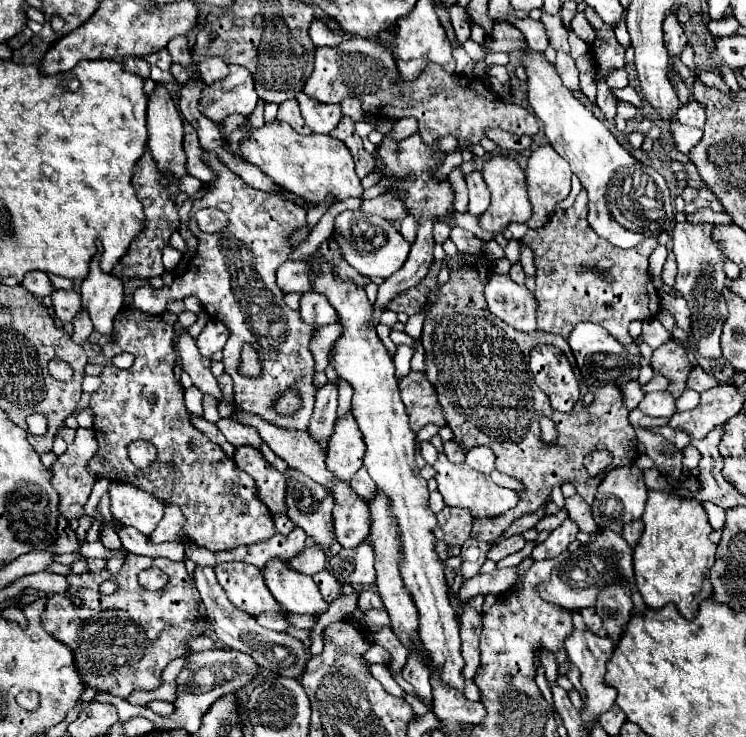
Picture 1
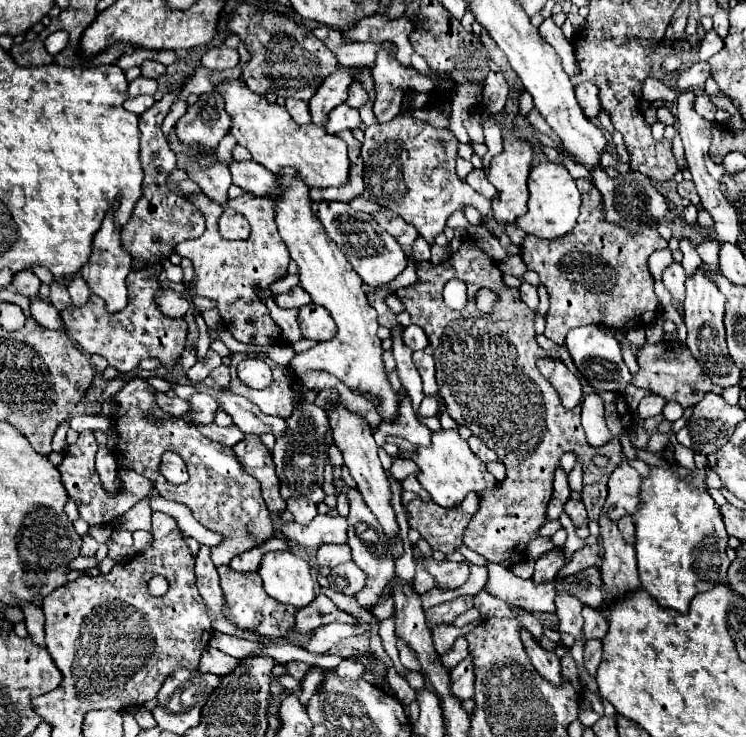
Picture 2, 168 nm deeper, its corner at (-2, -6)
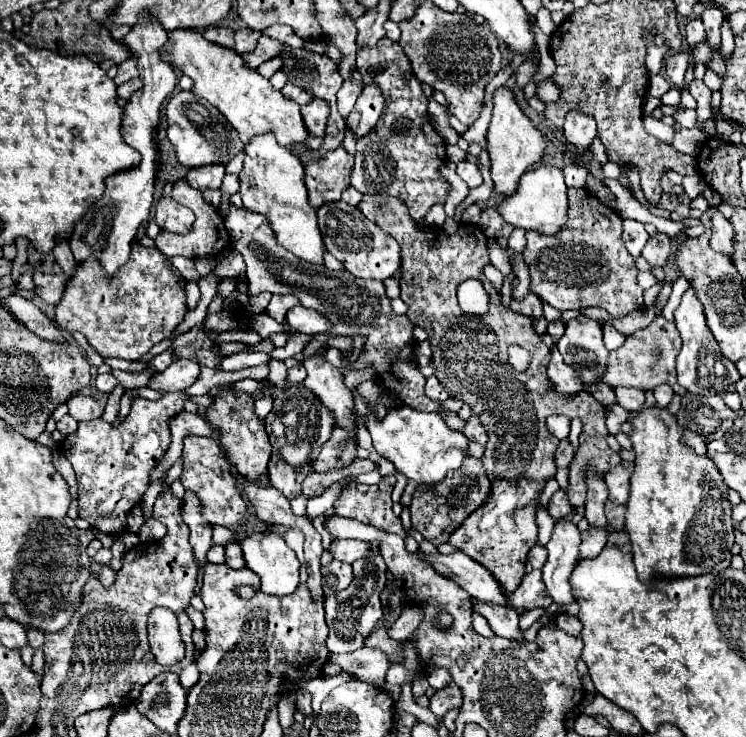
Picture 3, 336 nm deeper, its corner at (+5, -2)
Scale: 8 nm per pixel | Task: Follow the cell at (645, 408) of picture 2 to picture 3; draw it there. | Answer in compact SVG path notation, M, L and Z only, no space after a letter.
M618 387L616 399L618 399L618 405L622 405L626 411L640 411L646 401L642 389L630 389L630 387Z

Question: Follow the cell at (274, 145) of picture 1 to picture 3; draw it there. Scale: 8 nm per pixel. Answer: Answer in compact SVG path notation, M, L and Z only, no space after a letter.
M174 31L170 33L170 41L164 47L164 53L164 59L172 67L194 79L194 93L210 101L228 119L228 123L238 131L242 145L250 143L254 135L274 133L278 145L294 151L294 155L300 157L310 151L306 145L310 133L306 131L298 103L276 91L268 79L256 73L256 69L248 69L236 51L214 45L196 31Z

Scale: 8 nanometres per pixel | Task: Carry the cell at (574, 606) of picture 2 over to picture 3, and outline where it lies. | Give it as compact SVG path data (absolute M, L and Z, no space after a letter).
M556 521L552 537L546 545L548 559L542 567L548 595L554 599L556 605L570 605L574 601L568 579L578 563L578 545L578 527L572 521Z

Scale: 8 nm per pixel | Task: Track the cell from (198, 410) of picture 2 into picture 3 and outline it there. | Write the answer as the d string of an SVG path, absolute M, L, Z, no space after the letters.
M184 391L164 395L158 401L134 397L129 414L116 427L116 431L112 429L110 423L102 419L92 419L92 421L80 421L76 433L66 435L66 439L62 441L62 453L76 471L80 519L86 519L92 527L104 533L120 533L126 529L126 513L140 501L140 497L148 489L148 473L160 463L160 459L170 447L170 419L184 409L184 403L188 399L190 397Z

